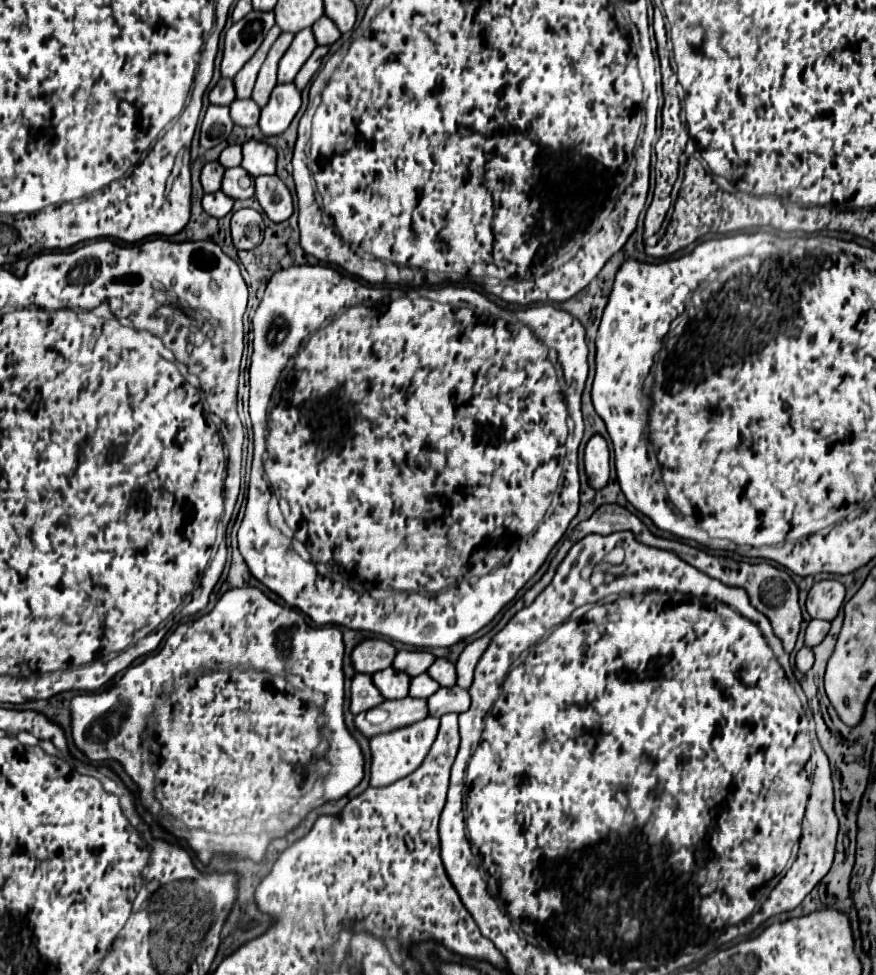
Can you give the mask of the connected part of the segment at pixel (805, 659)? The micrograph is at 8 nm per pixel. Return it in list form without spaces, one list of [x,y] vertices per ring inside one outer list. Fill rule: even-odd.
[[[802,647],[796,653],[796,667],[798,667],[798,671],[806,673],[812,665],[814,665],[814,653],[812,653],[812,649],[810,647]]]

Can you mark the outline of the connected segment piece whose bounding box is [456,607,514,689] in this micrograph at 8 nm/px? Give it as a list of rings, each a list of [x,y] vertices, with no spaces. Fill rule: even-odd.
[[[510,607],[502,616],[498,624],[484,637],[472,641],[466,645],[466,649],[462,651],[458,663],[456,663],[456,669],[458,669],[458,687],[462,689],[470,689],[472,685],[472,677],[474,677],[474,669],[476,669],[476,663],[480,661],[482,653],[488,649],[492,637],[496,635],[513,617],[513,607]]]

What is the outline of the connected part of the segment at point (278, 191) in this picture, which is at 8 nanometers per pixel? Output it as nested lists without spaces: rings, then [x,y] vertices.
[[[278,175],[256,177],[256,199],[270,221],[282,223],[294,213],[292,195]]]

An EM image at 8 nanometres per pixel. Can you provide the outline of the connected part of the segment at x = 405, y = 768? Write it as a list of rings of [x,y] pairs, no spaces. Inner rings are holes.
[[[428,717],[422,719],[414,725],[406,725],[400,729],[394,729],[384,735],[376,735],[370,739],[370,749],[372,749],[372,767],[370,767],[370,785],[372,787],[386,787],[392,785],[394,781],[410,775],[414,769],[420,767],[424,757],[428,755],[436,735],[438,735],[440,719]]]

